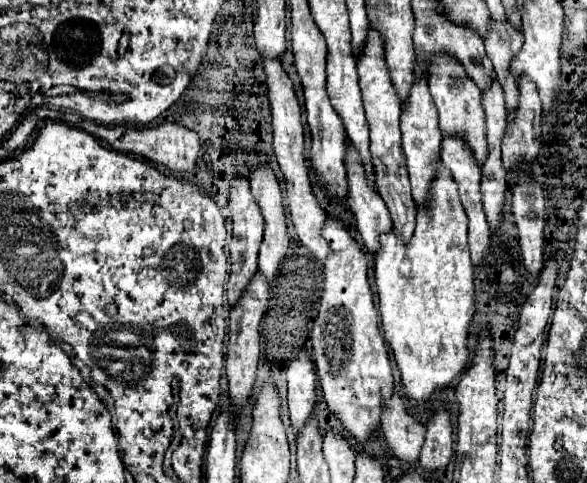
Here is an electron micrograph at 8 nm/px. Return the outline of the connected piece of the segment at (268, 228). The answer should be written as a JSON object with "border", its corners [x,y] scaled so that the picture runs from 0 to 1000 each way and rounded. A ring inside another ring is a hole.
{"border":[[[443,348],[443,352],[436,352],[429,360],[429,369],[426,369],[426,393],[429,393],[429,406],[436,410],[443,443],[450,451],[450,497],[446,497],[443,530],[440,530],[440,563],[460,588],[467,580],[467,571],[470,571],[470,559],[474,559],[477,542],[487,530],[491,509],[494,509],[494,493],[491,493],[491,480],[487,480],[487,447],[484,447],[480,402],[477,402],[477,385],[474,385],[474,373],[470,373],[467,356],[457,352],[457,348]]]}

